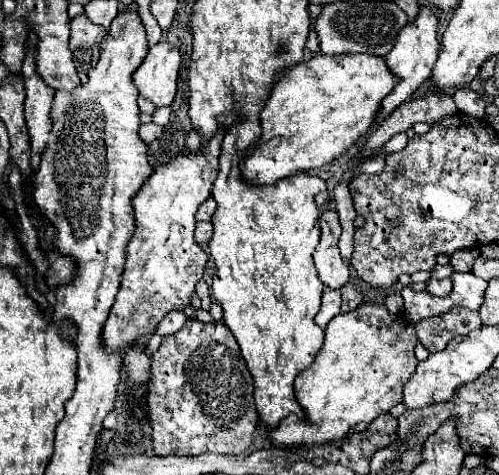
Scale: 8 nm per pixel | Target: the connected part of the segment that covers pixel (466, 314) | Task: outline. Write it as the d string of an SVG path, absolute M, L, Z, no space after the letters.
M451 309L449 313L419 321L415 325L415 331L419 341L429 349L429 353L433 353L433 351L443 351L453 337L467 335L477 327L481 327L477 311Z

